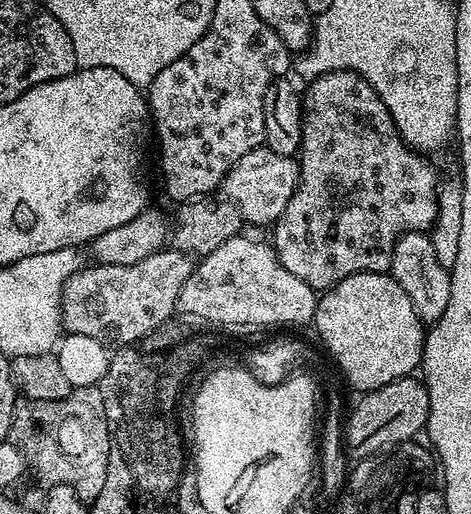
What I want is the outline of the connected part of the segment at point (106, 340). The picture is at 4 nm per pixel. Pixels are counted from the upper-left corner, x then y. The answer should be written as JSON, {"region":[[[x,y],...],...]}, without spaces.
{"region":[[[161,250],[156,252],[150,258],[146,258],[142,262],[134,262],[134,266],[110,266],[109,264],[96,264],[88,268],[83,267],[79,272],[74,273],[71,278],[65,282],[60,294],[60,318],[62,321],[62,328],[65,333],[72,333],[74,335],[85,335],[89,338],[98,339],[105,346],[113,346],[112,344],[132,344],[135,340],[140,340],[143,336],[148,336],[155,330],[159,324],[167,322],[171,316],[176,312],[176,303],[178,302],[178,294],[182,294],[182,286],[186,286],[186,278],[190,278],[192,269],[194,267],[193,257],[179,251]]]}

